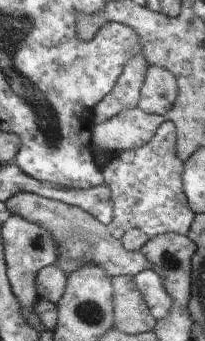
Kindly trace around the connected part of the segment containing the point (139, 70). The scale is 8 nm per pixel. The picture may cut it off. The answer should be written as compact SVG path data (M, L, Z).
M142 53L135 55L127 63L122 71L122 76L115 83L114 90L97 105L92 119L94 124L107 122L107 119L123 114L123 111L132 111L138 108L138 103L142 98L142 87L146 82L147 67L149 65Z

